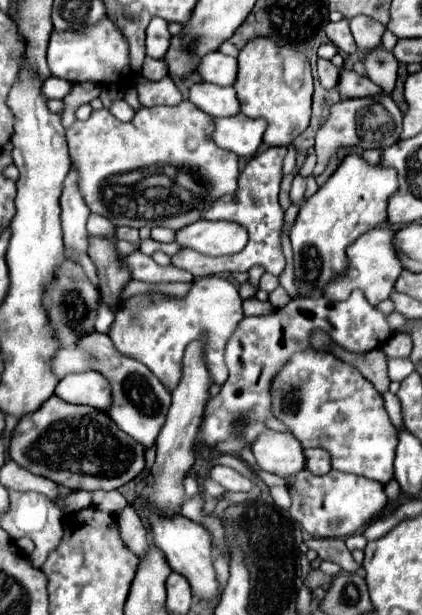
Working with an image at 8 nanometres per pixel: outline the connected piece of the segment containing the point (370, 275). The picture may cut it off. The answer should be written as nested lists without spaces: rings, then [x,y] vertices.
[[[383,222],[383,224],[375,226],[373,230],[365,232],[363,236],[359,236],[357,242],[347,248],[347,256],[349,256],[349,262],[351,262],[347,274],[339,276],[329,286],[325,286],[323,296],[331,298],[331,300],[347,300],[353,290],[363,290],[367,300],[373,306],[377,306],[379,302],[389,298],[399,274],[403,272],[403,264],[397,256],[397,250],[393,248],[393,238],[395,238],[395,230],[391,228],[389,222]]]

